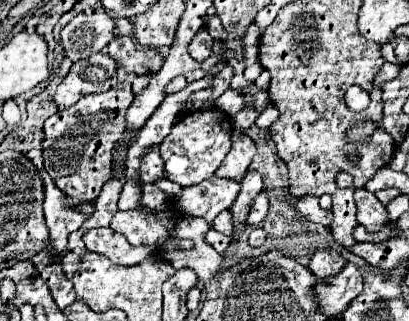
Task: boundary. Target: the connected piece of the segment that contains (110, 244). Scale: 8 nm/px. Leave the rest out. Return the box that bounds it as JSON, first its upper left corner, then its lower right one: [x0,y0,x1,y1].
[83,229,157,265]

